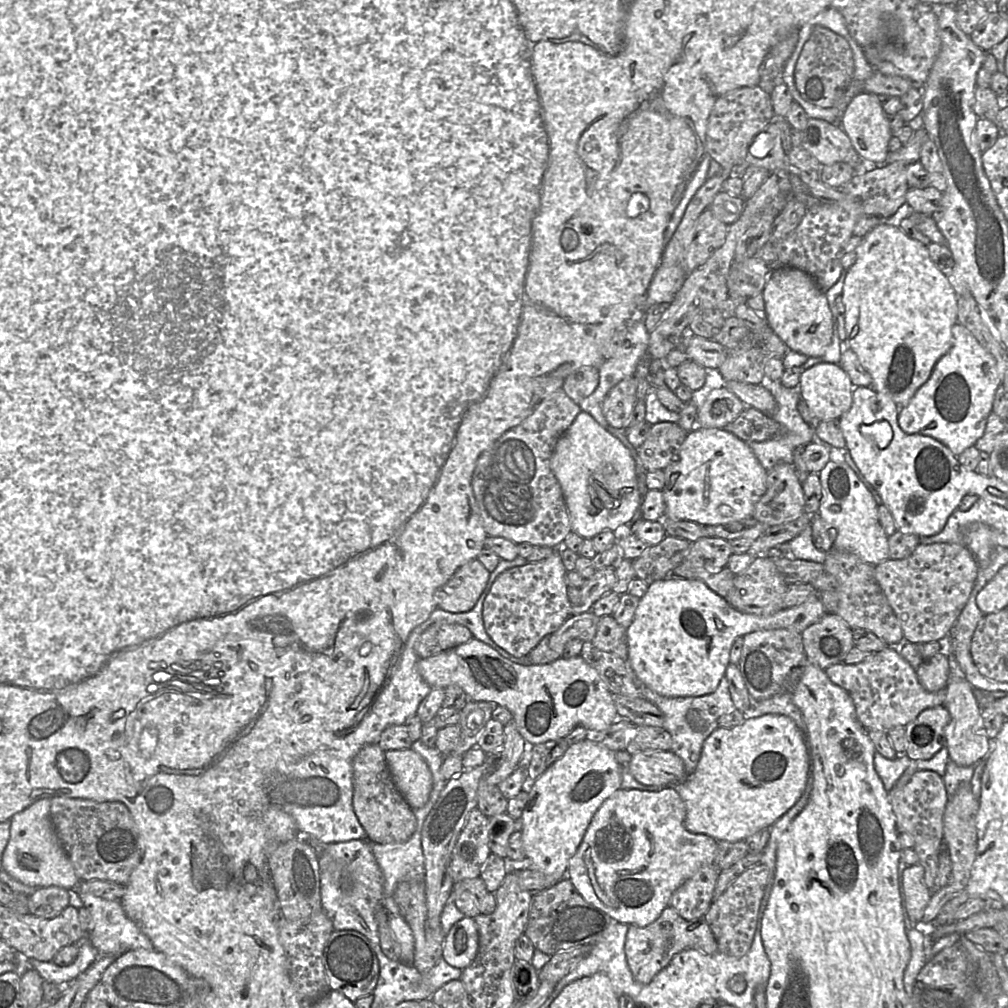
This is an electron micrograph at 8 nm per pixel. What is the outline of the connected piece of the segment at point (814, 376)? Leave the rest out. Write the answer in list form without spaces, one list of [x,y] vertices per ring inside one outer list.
[[[818,363],[801,374],[799,392],[819,421],[839,419],[851,407],[854,385],[839,364]]]

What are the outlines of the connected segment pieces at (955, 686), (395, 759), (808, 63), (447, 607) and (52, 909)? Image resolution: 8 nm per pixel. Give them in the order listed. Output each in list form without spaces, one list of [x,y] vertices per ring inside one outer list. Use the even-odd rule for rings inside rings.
[[[949,654],[950,672],[946,686],[944,707],[950,714],[950,721],[945,729],[946,747],[949,759],[959,766],[975,765],[989,754],[989,738],[983,725],[981,710],[973,694],[973,686],[967,681],[959,663]]]
[[[411,748],[386,751],[385,759],[394,784],[410,808],[425,805],[433,786],[426,761]]]
[[[815,26],[795,67],[795,84],[802,98],[821,108],[834,107],[853,74],[854,58],[847,40],[828,28]]]
[[[473,559],[459,567],[434,594],[437,607],[448,612],[467,612],[486,587],[490,572]]]
[[[60,887],[37,889],[28,898],[29,914],[39,918],[52,919],[67,906],[69,906],[68,890]]]

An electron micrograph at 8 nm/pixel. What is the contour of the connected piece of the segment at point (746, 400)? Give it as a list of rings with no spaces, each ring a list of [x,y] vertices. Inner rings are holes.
[[[725,381],[725,387],[746,406],[753,407],[766,415],[772,415],[777,409],[777,403],[773,395],[762,384]]]

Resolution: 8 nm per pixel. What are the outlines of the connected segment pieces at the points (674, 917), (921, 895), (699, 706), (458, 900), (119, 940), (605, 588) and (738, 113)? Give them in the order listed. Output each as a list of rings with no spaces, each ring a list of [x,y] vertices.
[[[668,905],[651,924],[645,927],[630,924],[624,949],[633,978],[639,983],[647,984],[650,983],[680,951],[696,949],[706,954],[714,954],[718,951],[718,946],[704,918],[699,920],[685,920],[674,908]]]
[[[919,863],[905,869],[903,886],[908,916],[913,924],[917,924],[921,922],[932,895],[932,890],[924,881],[924,869]]]
[[[626,661],[627,671],[635,686],[640,690],[643,697],[655,704],[664,714],[663,728],[672,737],[671,751],[678,755],[684,762],[687,774],[692,774],[700,759],[705,739],[717,728],[720,716],[734,711],[735,705],[731,699],[728,681],[724,675],[717,689],[702,696],[665,697],[648,688],[635,674],[629,661]]]
[[[480,877],[455,882],[451,892],[451,901],[467,917],[474,918],[480,914],[479,905],[488,893]]]
[[[76,886],[72,888],[77,892],[92,917],[93,928],[86,933],[86,938],[97,950],[99,956],[122,955],[130,950],[144,949],[154,951],[154,946],[150,939],[139,929],[139,927],[127,917],[119,900],[106,900],[96,897],[90,893],[84,893]]]
[[[607,566],[597,570],[580,588],[580,604],[570,606],[570,616],[591,611],[592,605],[612,591],[616,582],[616,569]]]
[[[760,86],[734,89],[719,97],[711,110],[706,130],[705,151],[722,169],[744,163],[755,137],[763,131],[775,116],[770,92]]]

